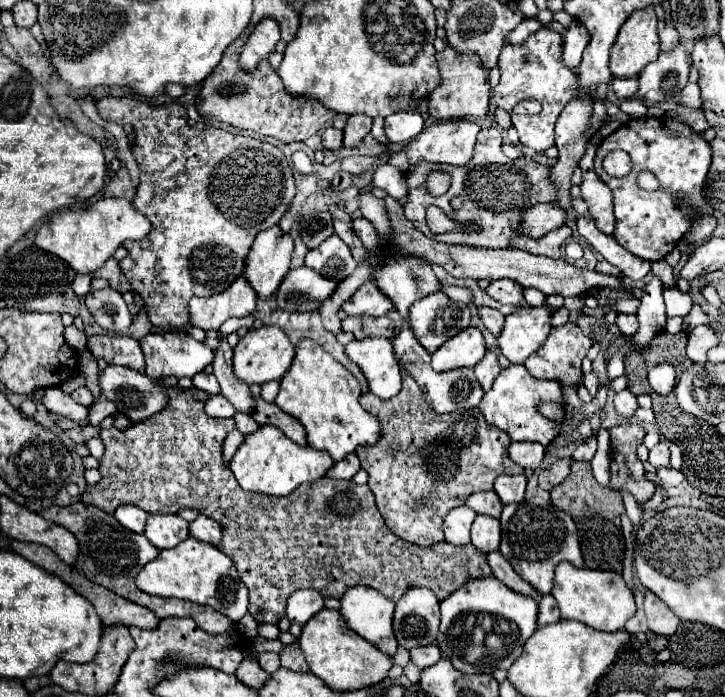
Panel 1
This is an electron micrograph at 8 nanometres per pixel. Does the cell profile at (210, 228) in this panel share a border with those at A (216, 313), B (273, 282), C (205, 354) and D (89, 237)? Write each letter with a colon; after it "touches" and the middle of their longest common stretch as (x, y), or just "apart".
A: touches (209, 296)
B: touches (252, 243)
C: touches (173, 328)
D: touches (147, 219)

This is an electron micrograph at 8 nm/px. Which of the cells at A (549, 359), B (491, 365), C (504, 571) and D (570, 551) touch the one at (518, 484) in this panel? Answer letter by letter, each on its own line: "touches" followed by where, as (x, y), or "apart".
A: apart
B: apart
C: apart
D: touches (523, 496)

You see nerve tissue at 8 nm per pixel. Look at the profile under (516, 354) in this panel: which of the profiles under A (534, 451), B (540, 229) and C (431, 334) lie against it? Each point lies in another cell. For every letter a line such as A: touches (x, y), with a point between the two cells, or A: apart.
A: apart
B: apart
C: apart

